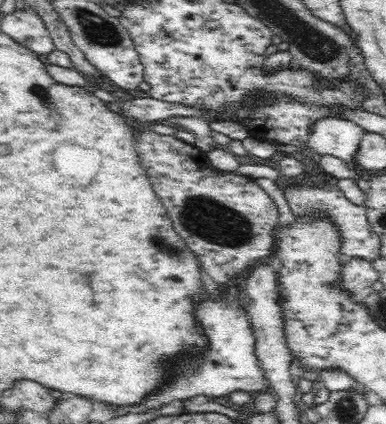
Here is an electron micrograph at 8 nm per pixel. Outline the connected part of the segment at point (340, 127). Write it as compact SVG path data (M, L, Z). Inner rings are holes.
M322 117L310 123L306 143L321 155L334 155L344 160L351 171L356 171L354 153L366 131L358 124L340 117Z

